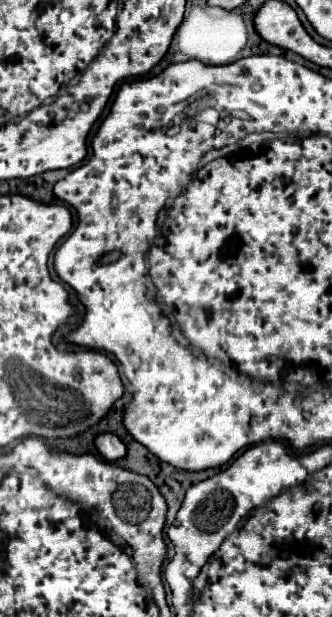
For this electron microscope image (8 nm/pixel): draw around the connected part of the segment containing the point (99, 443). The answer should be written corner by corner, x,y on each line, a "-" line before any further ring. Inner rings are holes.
100,434
96,438
96,448
110,462
122,460
126,456
126,446
116,434

